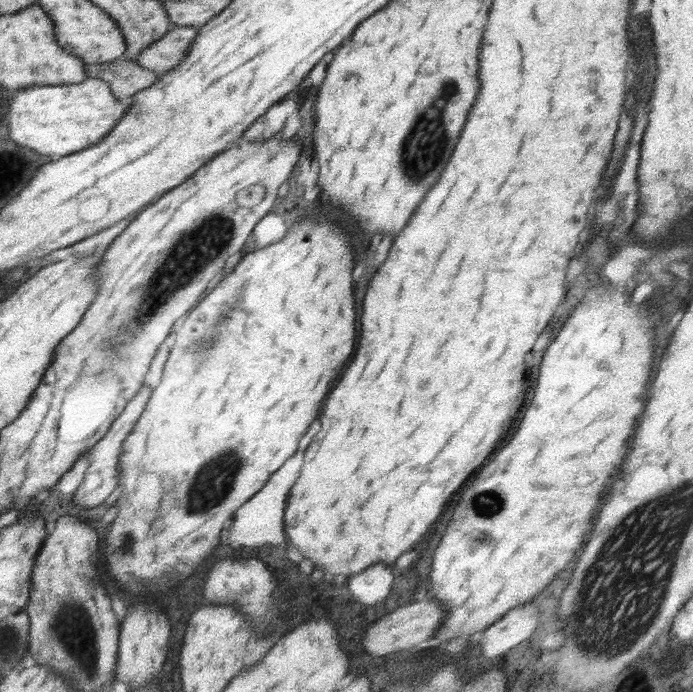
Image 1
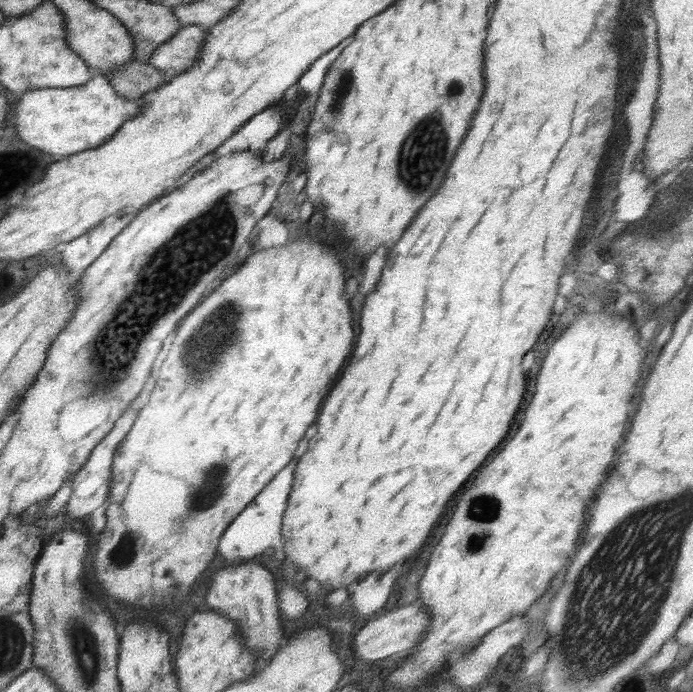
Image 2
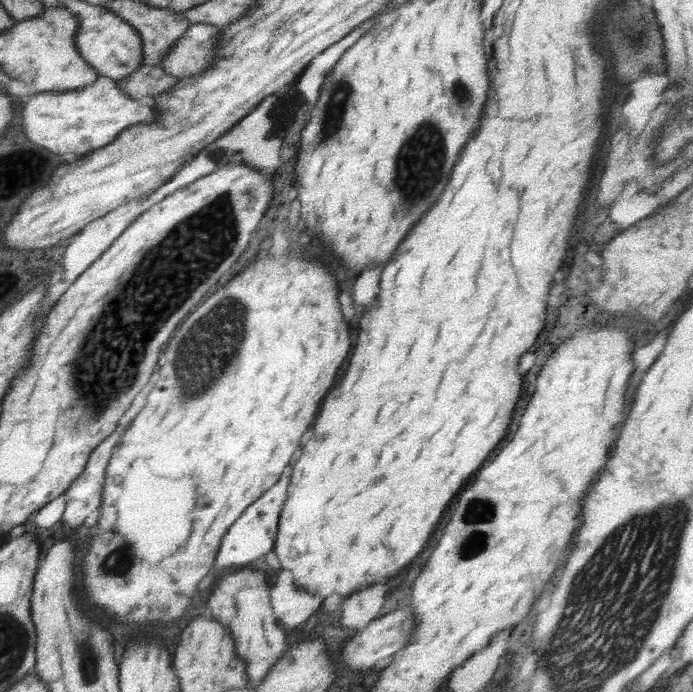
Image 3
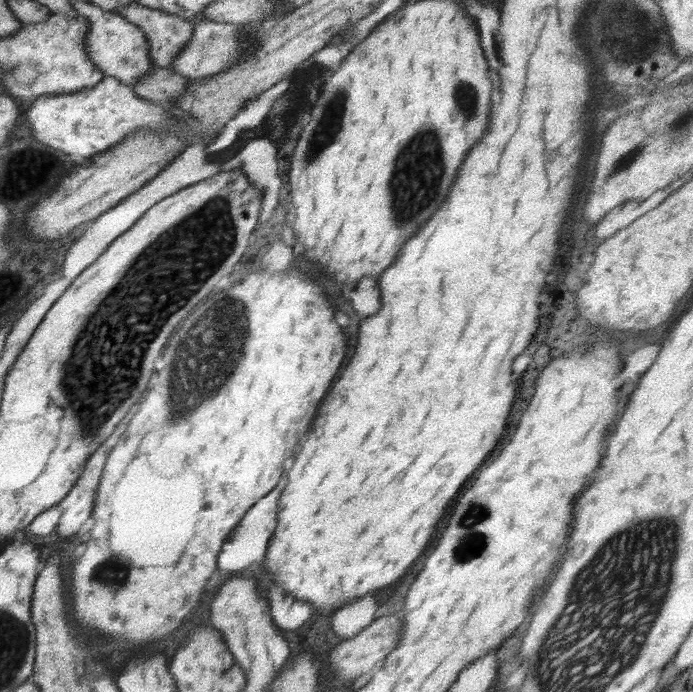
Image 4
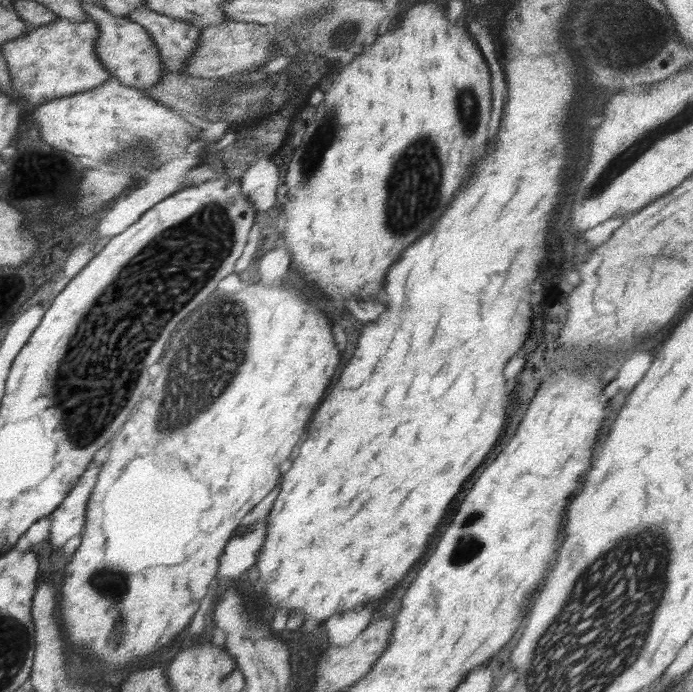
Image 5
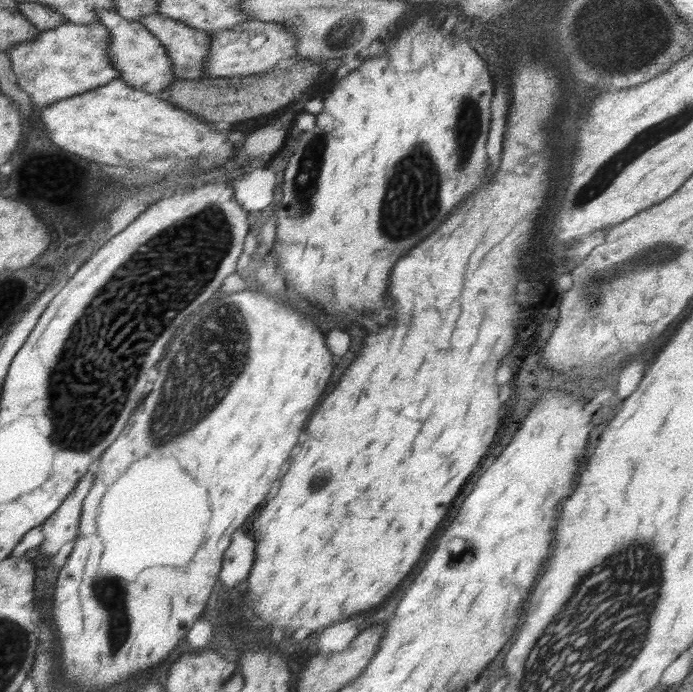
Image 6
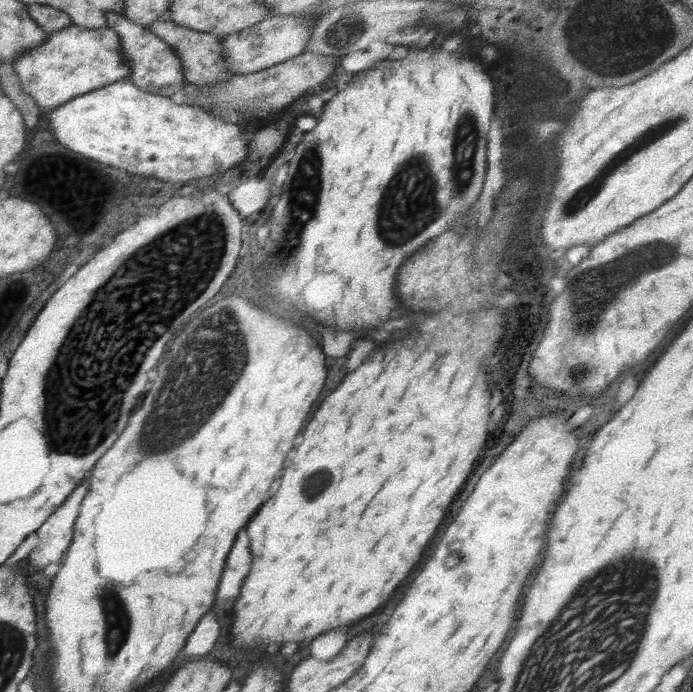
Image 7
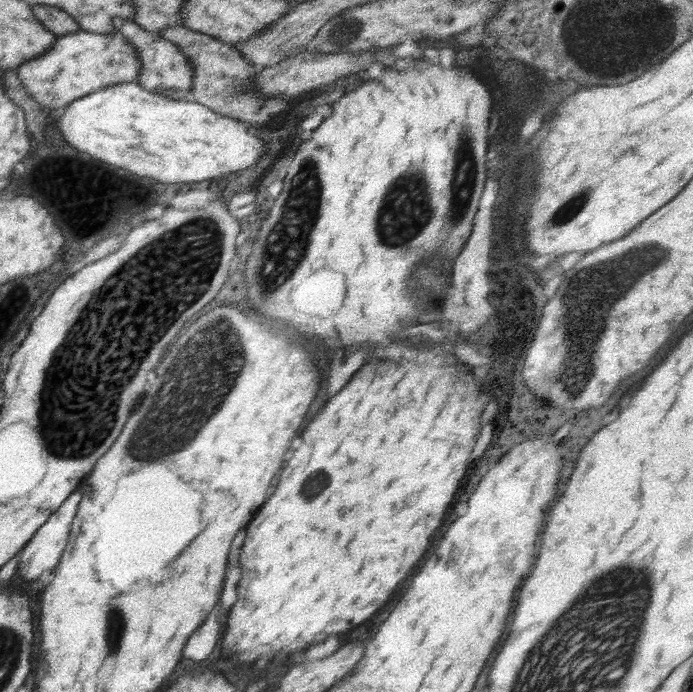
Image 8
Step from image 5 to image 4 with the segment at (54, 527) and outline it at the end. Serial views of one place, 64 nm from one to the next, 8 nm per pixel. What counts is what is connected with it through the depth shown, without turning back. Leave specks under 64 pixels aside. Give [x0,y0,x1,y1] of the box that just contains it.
[55,430,124,537]

